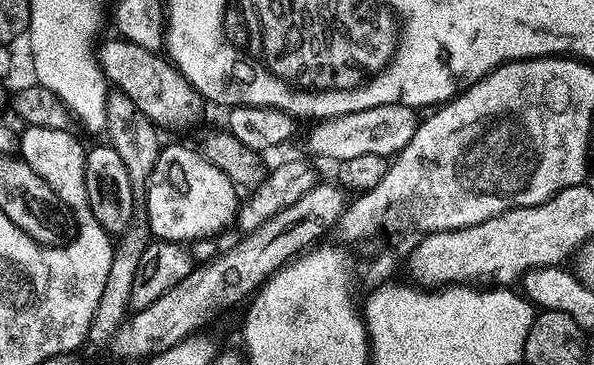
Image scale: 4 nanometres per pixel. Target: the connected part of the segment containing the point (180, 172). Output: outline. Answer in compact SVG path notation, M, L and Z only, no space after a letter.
M165 144L161 148L154 163L153 173L148 180L146 198L148 197L148 225L153 238L162 241L175 241L189 243L200 241L203 237L212 237L220 233L231 221L238 217L238 197L236 201L237 186L214 163L204 158L203 152L187 149L184 145Z

